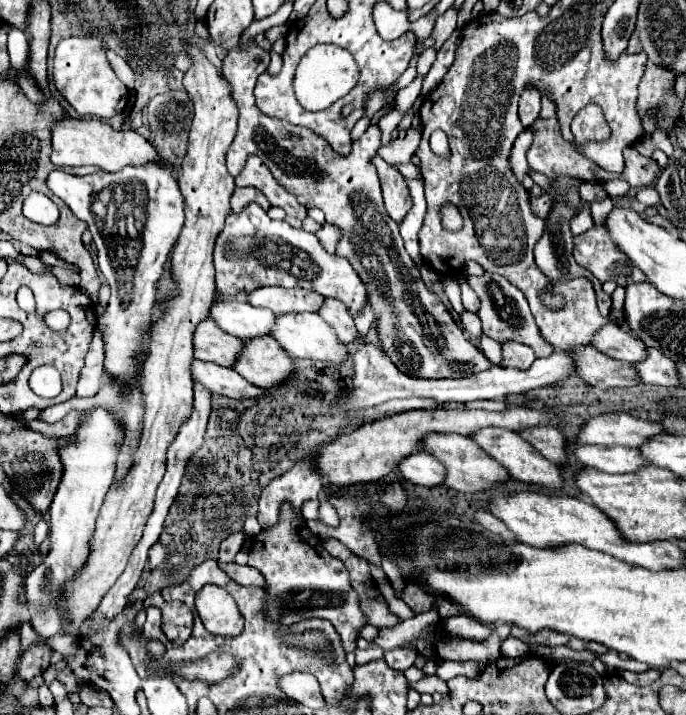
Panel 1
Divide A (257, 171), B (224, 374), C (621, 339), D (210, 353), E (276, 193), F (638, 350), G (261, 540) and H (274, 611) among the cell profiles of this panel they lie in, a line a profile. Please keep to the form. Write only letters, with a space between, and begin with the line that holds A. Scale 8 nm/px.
A E
B
C F
D
G H

